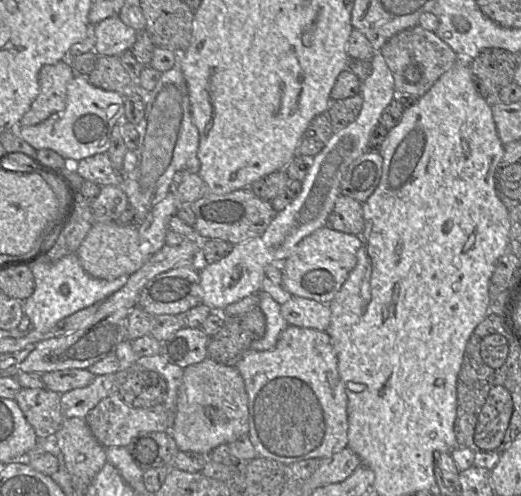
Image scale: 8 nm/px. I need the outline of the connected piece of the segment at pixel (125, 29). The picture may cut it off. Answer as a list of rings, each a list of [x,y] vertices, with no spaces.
[[[119,16],[106,18],[92,27],[95,38],[94,51],[98,55],[119,56],[131,49],[136,40],[136,30],[122,22]]]

